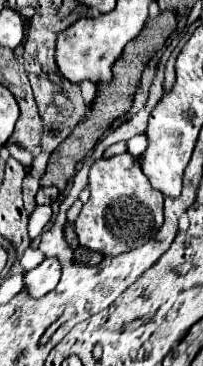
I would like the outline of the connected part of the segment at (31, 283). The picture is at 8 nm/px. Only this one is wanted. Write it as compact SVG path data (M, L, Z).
M49 257L35 269L27 271L23 275L23 281L25 281L25 289L29 291L31 297L43 297L57 287L59 277L61 277L61 265L55 257Z

